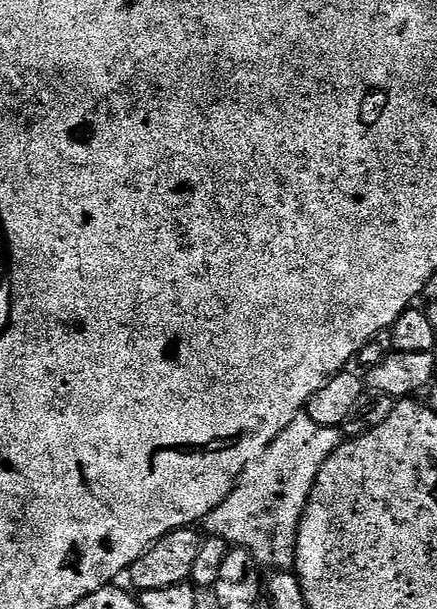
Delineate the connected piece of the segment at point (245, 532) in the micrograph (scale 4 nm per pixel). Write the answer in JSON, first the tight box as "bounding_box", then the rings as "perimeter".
{"bounding_box":[202,411,342,571],"perimeter":[[[304,411],[298,413],[273,443],[252,463],[248,463],[248,467],[242,472],[241,479],[229,493],[228,498],[202,522],[203,532],[207,536],[224,539],[228,545],[248,550],[261,568],[268,567],[267,570],[270,571],[291,570],[295,566],[299,521],[306,509],[311,489],[315,485],[316,475],[341,442],[342,433],[339,428],[321,427]]]}

